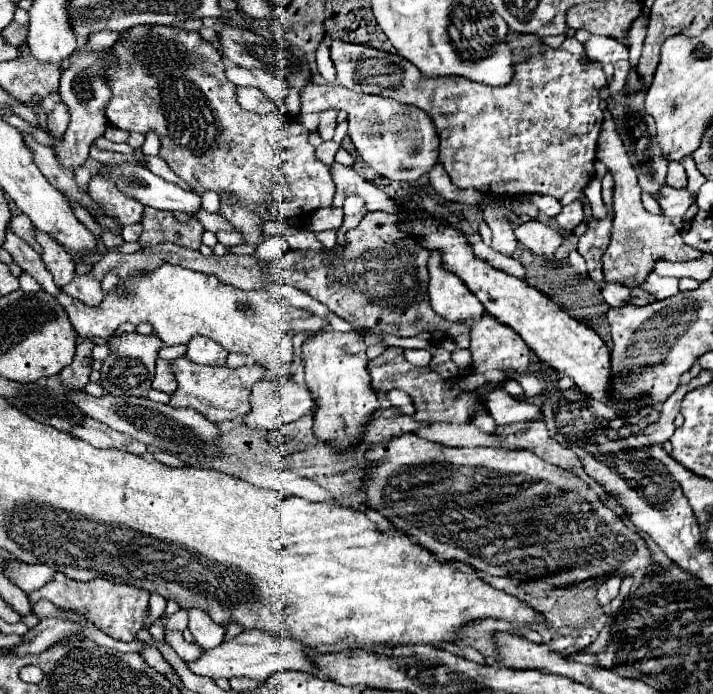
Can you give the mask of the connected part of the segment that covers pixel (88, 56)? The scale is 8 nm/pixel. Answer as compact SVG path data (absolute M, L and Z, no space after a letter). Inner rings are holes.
M96 51L82 53L82 55L72 55L70 61L72 61L72 65L62 73L60 89L58 89L60 95L62 95L62 101L68 105L70 125L64 133L62 143L58 143L54 149L56 149L56 157L58 157L60 165L74 171L76 167L86 163L88 149L90 149L92 141L102 137L106 127L108 127L108 121L104 117L104 105L108 105L108 101L112 97L112 91L110 91L110 87L104 79L106 61Z

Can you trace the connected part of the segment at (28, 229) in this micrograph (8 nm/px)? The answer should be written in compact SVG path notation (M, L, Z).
M20 213L20 215L12 217L10 227L12 227L12 231L14 231L18 237L22 237L28 245L32 245L32 249L36 249L38 253L42 253L42 247L40 247L38 241L36 241L36 227L32 225L32 221L30 221L26 215Z

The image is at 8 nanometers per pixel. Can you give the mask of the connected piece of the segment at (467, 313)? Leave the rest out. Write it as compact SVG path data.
M430 253L428 271L430 303L440 317L454 323L472 323L486 313L484 305L476 299L476 295L472 295L458 277L454 277L450 271L442 267L440 253Z

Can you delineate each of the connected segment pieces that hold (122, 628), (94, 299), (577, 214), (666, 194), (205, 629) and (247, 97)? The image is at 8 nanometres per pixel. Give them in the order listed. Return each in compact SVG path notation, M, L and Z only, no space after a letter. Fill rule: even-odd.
M56 571L54 579L48 581L42 589L28 595L28 599L32 603L36 603L40 599L48 599L58 609L86 613L86 617L98 629L102 629L106 635L110 635L112 639L118 639L118 641L134 641L136 633L140 629L146 629L144 621L146 621L146 615L148 615L148 597L150 597L150 593L144 591L144 589L112 583L112 581L102 579L102 577L86 581L86 583L82 583L82 581L78 583L70 577L64 577L64 573L60 573L60 571Z
M88 273L86 275L76 275L72 279L72 283L64 287L64 293L68 293L70 297L86 303L88 307L96 307L104 299L104 293L100 289L100 281L96 281Z
M574 201L566 207L562 207L562 211L556 215L556 223L566 229L566 231L572 231L574 227L578 227L584 219L584 209L582 209L582 203L580 201Z
M664 185L658 191L658 205L660 205L662 213L670 219L682 217L692 203L694 203L694 199L690 197L688 189L674 189L674 187Z
M190 609L190 621L188 621L188 629L194 635L194 641L202 647L202 649L212 649L218 647L224 641L226 635L226 627L220 623L214 623L204 611L200 609Z
M238 87L236 97L238 97L238 103L244 105L246 111L260 113L260 115L262 115L262 113L272 113L272 111L276 111L276 105L274 105L270 99L266 99L258 89Z

